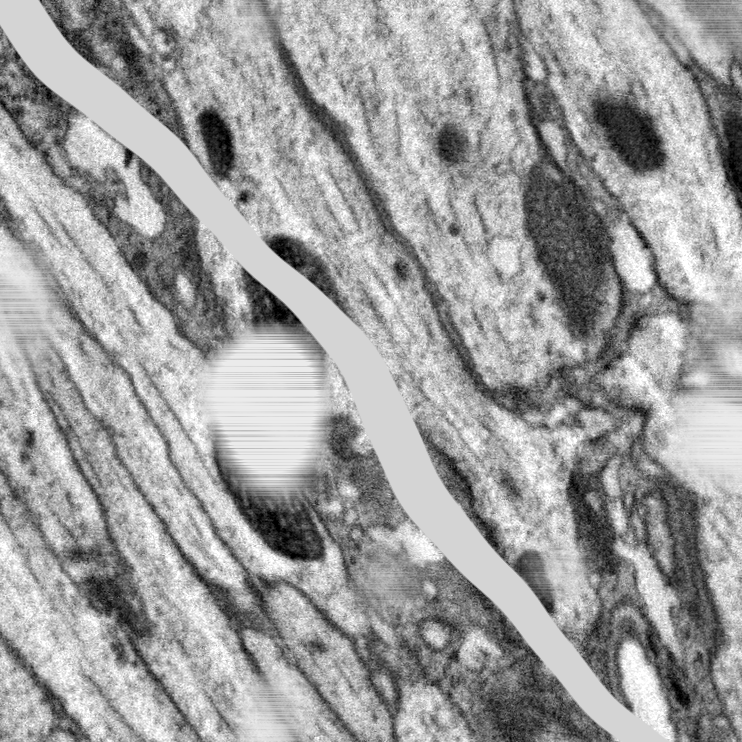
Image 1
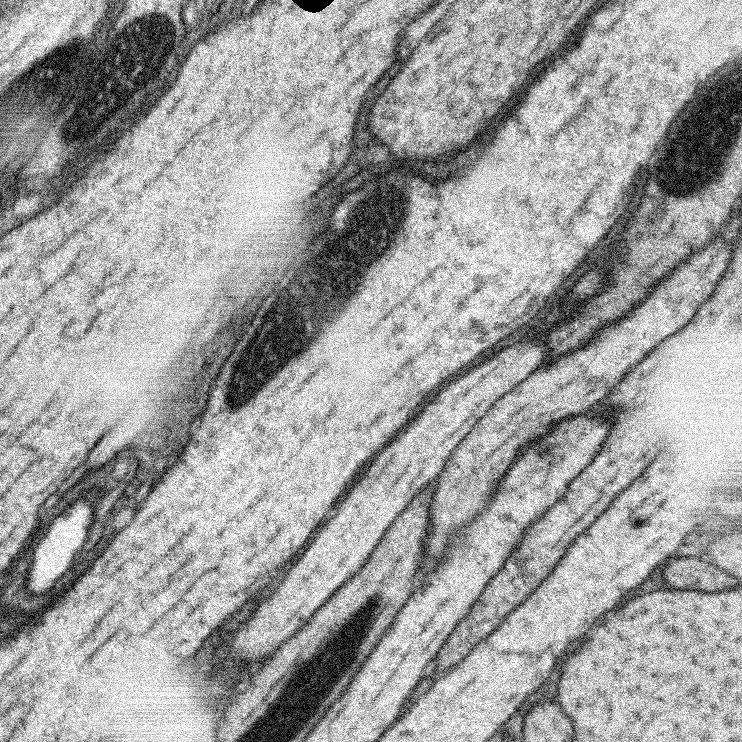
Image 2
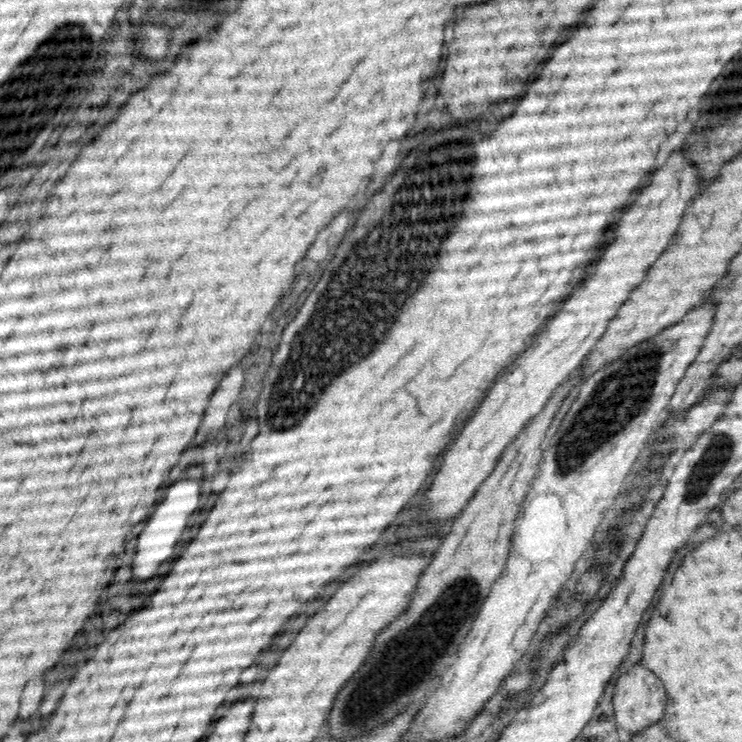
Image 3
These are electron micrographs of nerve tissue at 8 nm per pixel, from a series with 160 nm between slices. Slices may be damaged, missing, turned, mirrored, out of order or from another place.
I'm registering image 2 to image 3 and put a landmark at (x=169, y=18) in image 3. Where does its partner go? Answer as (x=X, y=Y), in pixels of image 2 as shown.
(x=161, y=16)

